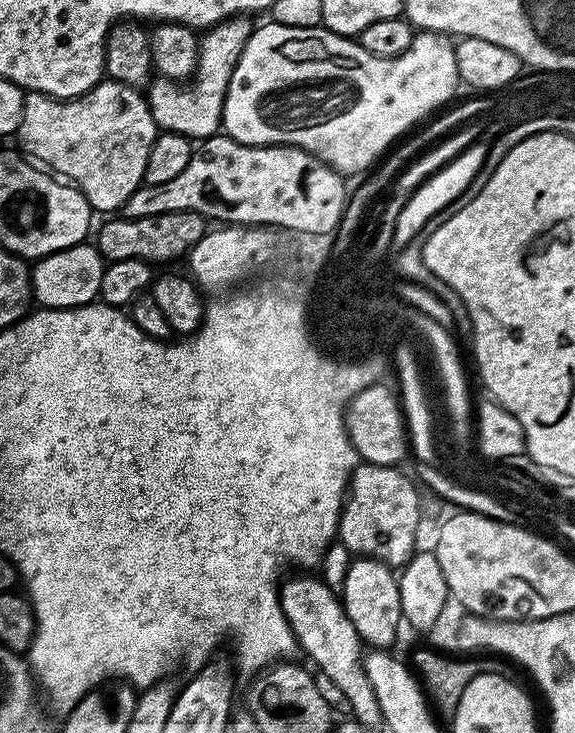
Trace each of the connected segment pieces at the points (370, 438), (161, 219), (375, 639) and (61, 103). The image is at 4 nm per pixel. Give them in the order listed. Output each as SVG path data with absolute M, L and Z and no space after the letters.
M383 382L371 384L348 401L344 425L348 427L348 437L357 457L365 464L400 466L403 465L404 455L409 455L410 437L406 431L401 401L397 393L392 393Z
M171 212L154 214L150 218L108 218L94 237L97 250L105 261L146 260L159 266L163 260L176 260L187 257L193 246L204 237L206 231L205 217L196 212Z
M353 559L350 570L346 570L346 582L342 603L354 630L358 630L361 641L376 650L391 649L395 642L398 620L403 617L402 598L399 597L397 573L377 560Z
M105 78L86 94L75 96L73 100L58 100L55 96L43 96L41 92L28 92L24 97L18 141L21 144L19 147L33 161L47 166L79 188L93 210L112 214L115 208L116 211L123 209L126 198L130 198L130 194L144 184L146 158L150 158L157 135L158 129L147 99L137 89Z

